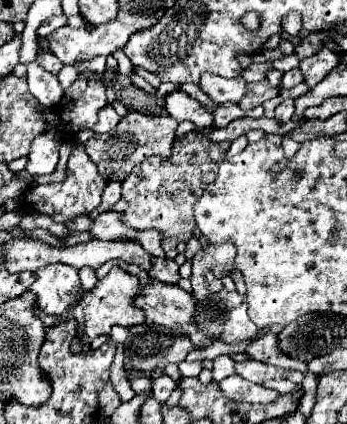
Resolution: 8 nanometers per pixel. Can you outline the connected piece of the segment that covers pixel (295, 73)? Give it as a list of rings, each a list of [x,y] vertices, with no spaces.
[[[294,68],[294,70],[288,70],[284,72],[284,78],[282,78],[282,88],[294,88],[296,84],[300,84],[304,80],[300,68]]]

